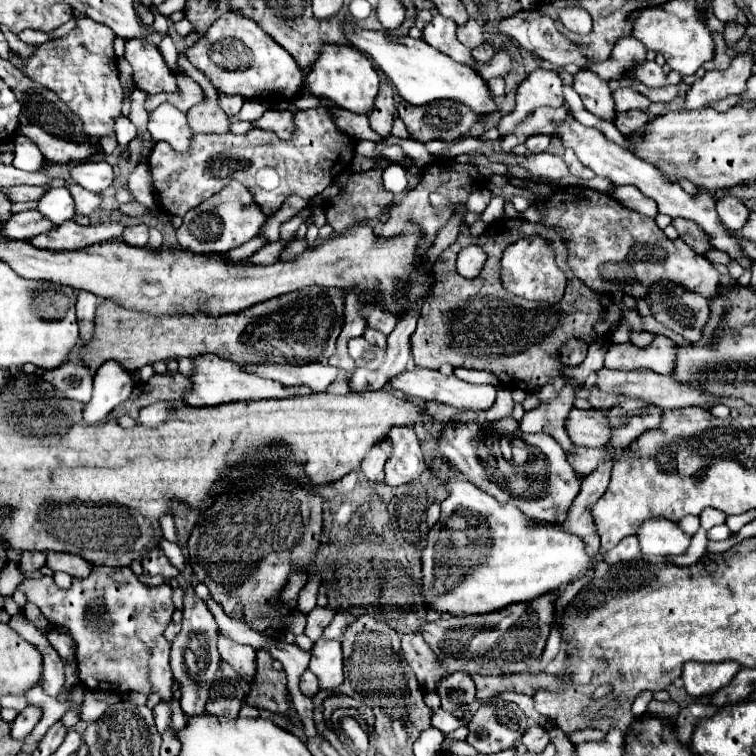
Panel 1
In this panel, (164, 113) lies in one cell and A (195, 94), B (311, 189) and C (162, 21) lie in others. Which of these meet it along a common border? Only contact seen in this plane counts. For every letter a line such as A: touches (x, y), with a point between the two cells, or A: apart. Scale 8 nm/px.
A: touches (171, 104)
B: touches (174, 148)
C: apart

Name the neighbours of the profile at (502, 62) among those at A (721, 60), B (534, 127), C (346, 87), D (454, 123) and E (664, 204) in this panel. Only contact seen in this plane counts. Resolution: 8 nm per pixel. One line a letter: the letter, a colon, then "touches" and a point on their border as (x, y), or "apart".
A: apart
B: apart
C: apart
D: apart
E: apart

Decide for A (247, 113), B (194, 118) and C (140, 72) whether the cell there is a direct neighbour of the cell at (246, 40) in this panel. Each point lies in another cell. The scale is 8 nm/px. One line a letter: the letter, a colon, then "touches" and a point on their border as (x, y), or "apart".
A: touches (256, 98)
B: touches (201, 72)
C: apart

